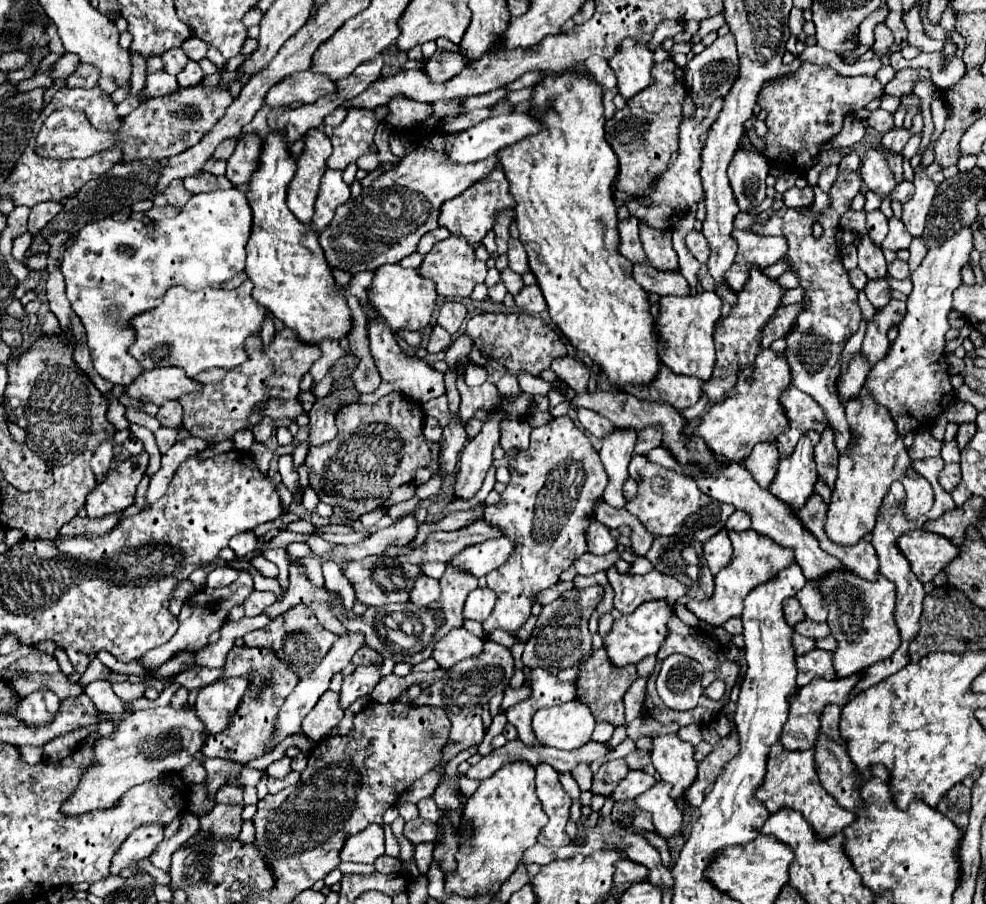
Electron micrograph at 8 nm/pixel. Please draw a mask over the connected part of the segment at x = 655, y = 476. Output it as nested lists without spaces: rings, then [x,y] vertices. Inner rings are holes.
[[[634,456],[630,460],[628,472],[638,482],[638,496],[630,500],[626,508],[654,536],[688,536],[706,542],[726,526],[728,516],[736,510],[734,506],[716,502],[714,498],[708,498],[704,492],[700,492],[694,478],[664,466],[656,466],[648,462],[646,456]]]

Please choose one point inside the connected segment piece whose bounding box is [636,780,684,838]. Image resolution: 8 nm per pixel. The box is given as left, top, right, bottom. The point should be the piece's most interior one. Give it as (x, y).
(667, 817)

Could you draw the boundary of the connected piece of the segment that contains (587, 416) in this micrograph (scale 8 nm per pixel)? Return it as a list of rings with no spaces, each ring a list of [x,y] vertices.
[[[584,408],[584,410],[578,410],[578,420],[580,424],[592,434],[596,436],[598,440],[602,440],[604,436],[612,434],[612,430],[616,430],[616,426],[612,426],[612,422],[608,422],[606,418],[602,418],[600,414]]]

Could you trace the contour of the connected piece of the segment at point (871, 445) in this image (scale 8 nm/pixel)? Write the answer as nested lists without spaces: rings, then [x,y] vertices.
[[[860,390],[860,394],[856,398],[850,398],[850,402],[844,406],[852,430],[852,442],[848,444],[846,454],[840,456],[836,488],[830,498],[824,530],[832,542],[848,546],[856,544],[862,536],[872,532],[878,508],[882,504],[882,498],[886,496],[886,488],[890,488],[892,482],[900,480],[904,484],[908,520],[916,520],[918,516],[926,514],[934,504],[934,494],[932,486],[926,484],[926,480],[920,478],[920,474],[916,474],[916,470],[912,468],[906,446],[900,434],[896,436],[892,414],[888,414],[884,406],[876,406],[876,402],[868,398],[868,390]]]

